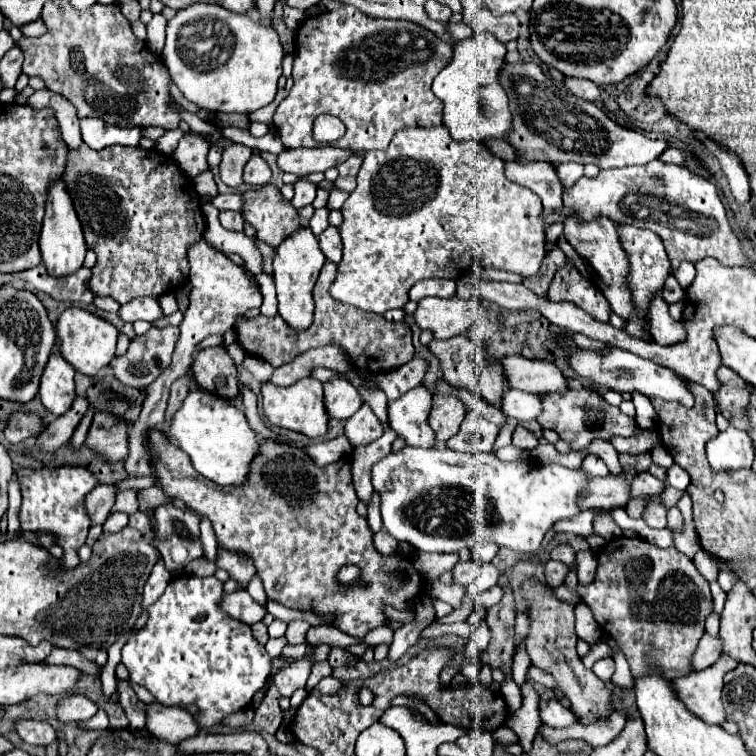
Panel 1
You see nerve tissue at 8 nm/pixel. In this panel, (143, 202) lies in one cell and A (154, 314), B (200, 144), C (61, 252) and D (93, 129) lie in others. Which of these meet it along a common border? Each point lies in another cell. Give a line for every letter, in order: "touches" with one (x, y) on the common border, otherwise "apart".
A: touches (139, 296)
B: touches (181, 167)
C: touches (75, 212)
D: touches (108, 146)

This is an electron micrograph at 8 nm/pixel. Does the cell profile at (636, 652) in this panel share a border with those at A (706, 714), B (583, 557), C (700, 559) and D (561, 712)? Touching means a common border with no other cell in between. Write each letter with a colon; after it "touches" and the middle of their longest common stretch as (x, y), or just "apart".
A: touches (683, 676)
B: touches (595, 572)
C: touches (699, 571)
D: apart

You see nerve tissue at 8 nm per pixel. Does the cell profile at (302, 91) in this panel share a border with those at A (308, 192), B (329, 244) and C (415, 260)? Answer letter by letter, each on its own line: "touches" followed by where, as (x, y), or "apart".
A: apart
B: apart
C: touches (398, 130)

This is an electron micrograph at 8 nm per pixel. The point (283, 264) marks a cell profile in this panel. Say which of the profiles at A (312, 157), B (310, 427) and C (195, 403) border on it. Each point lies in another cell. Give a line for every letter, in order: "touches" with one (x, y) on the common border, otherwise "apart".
A: apart
B: apart
C: apart

